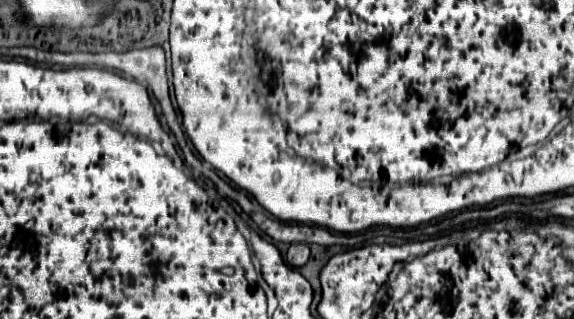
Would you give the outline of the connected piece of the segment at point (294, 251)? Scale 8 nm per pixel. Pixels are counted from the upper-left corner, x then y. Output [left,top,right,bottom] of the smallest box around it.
[286,243,310,267]

